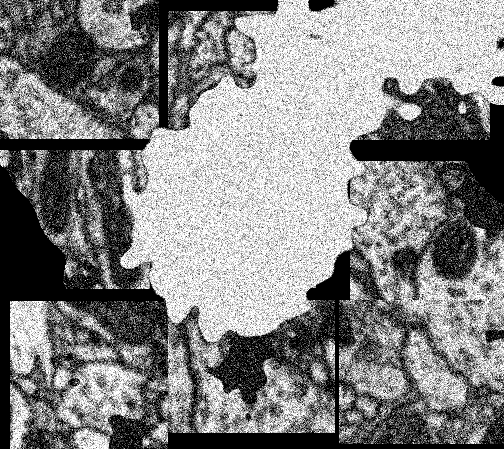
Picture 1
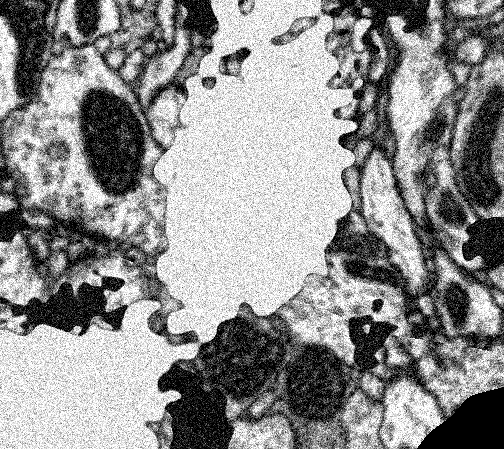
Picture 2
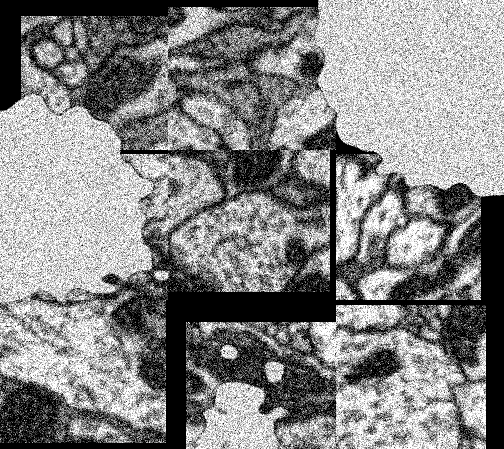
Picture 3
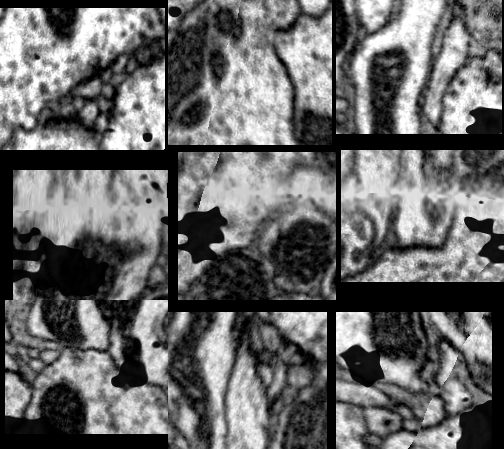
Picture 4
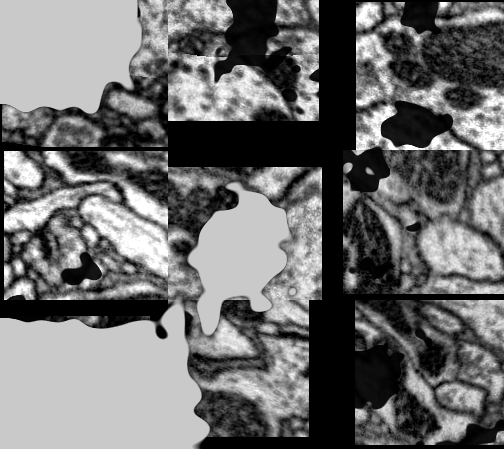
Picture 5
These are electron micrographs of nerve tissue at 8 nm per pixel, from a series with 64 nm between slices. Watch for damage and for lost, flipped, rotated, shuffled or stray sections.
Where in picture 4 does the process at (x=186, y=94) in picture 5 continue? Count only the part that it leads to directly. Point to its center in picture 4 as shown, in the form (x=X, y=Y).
(x=103, y=238)

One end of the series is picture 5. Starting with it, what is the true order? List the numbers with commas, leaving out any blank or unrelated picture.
5, 1, 3, 4, 2

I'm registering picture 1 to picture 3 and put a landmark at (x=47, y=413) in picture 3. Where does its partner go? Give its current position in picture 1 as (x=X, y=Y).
(x=75, y=79)

